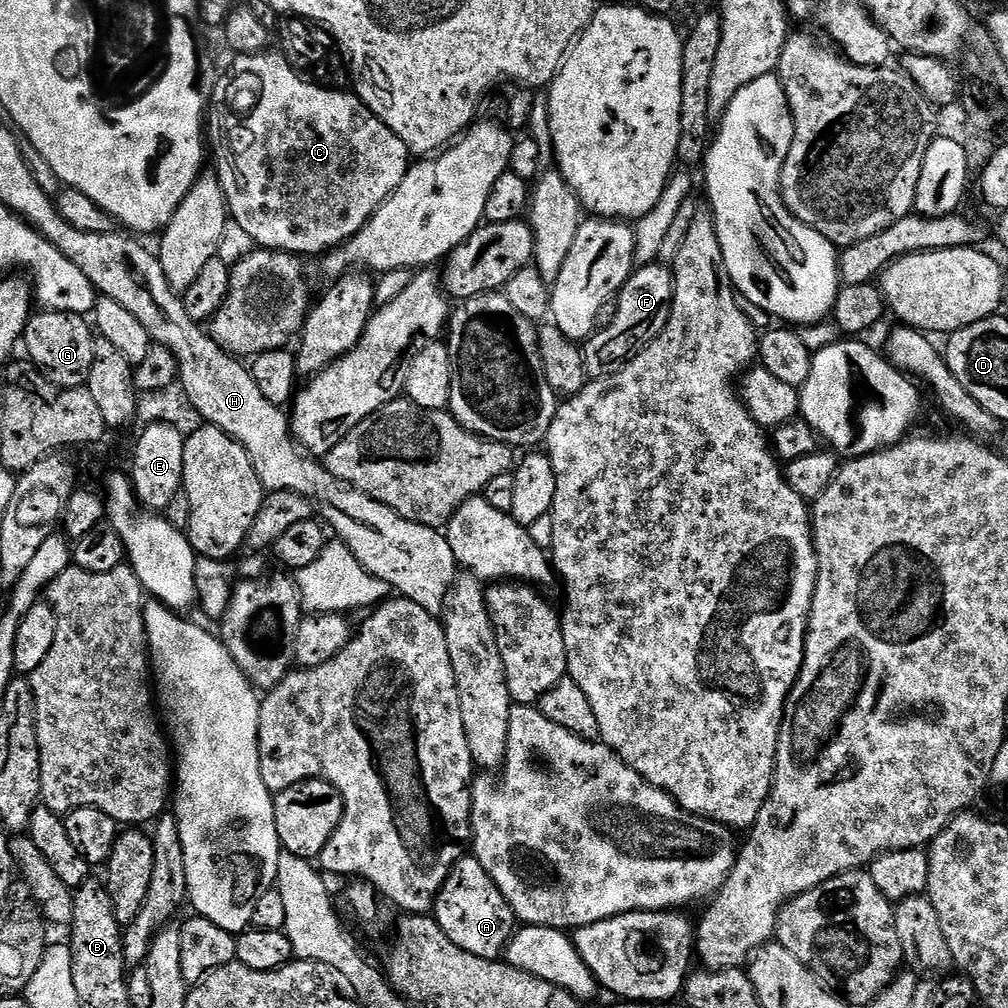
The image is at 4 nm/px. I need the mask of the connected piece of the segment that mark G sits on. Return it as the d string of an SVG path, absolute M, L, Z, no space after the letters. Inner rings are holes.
M40 310L28 320L22 348L28 351L27 359L43 372L53 386L67 390L87 385L90 366L94 366L96 341L93 325L85 317L73 312Z

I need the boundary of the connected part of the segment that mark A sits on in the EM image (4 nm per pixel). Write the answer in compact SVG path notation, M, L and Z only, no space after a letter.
M465 854L452 867L451 874L446 878L440 892L434 897L434 918L438 922L438 926L442 926L446 938L450 938L450 942L454 942L454 946L462 946L462 950L466 950L466 954L478 954L478 958L487 960L501 959L505 955L508 943L512 941L512 937L518 931L518 921L514 910L506 902L506 898L502 898L502 892L498 890L498 886L494 886L490 874L486 874L486 870L482 870L482 862L478 862L475 855L472 854Z

